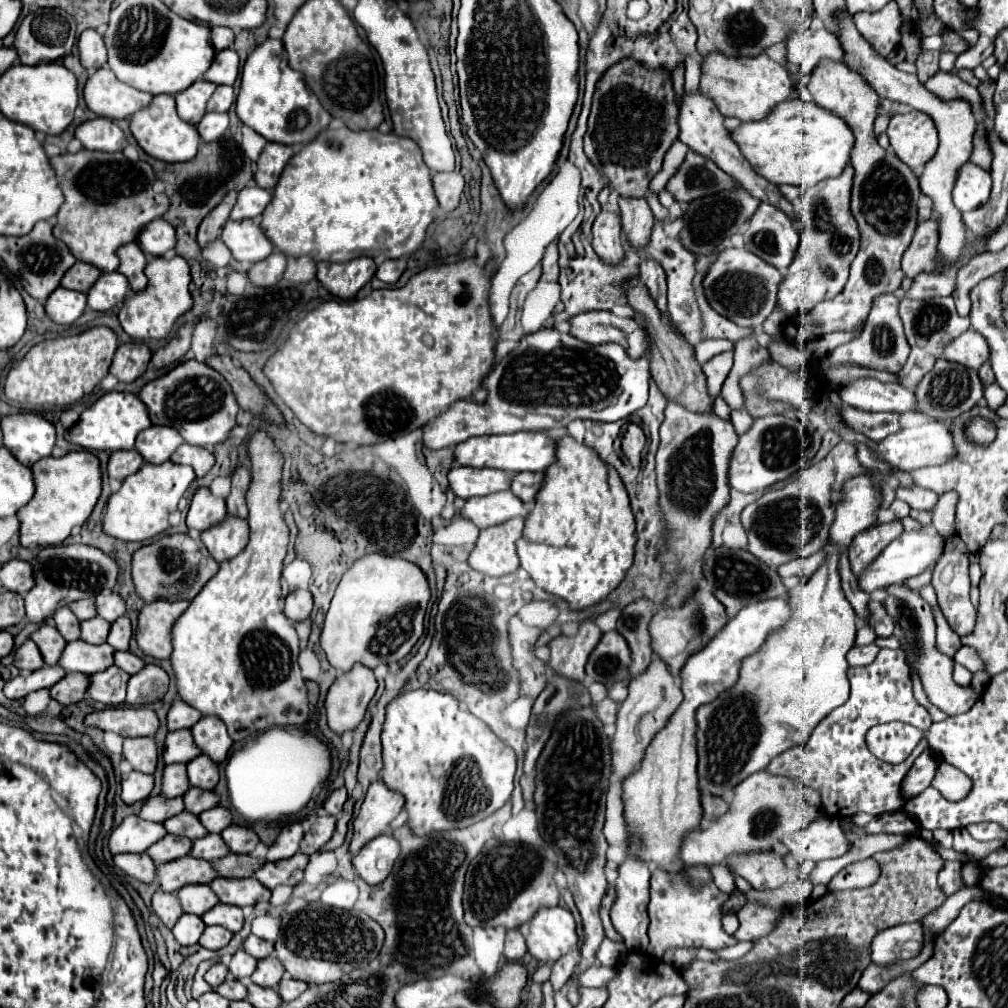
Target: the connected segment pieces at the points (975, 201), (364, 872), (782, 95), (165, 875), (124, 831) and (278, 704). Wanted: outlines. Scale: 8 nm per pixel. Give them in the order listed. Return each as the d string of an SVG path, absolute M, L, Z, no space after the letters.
M964 163L956 175L958 177L952 191L952 201L956 209L966 213L982 207L988 201L992 189L992 179L988 177L988 171L974 163Z
M386 831L384 835L364 845L362 851L352 859L352 865L358 877L362 877L368 885L378 885L392 871L398 853L398 841L392 837L392 831Z
M708 53L700 63L700 91L704 97L712 97L724 117L736 117L740 121L764 119L778 103L786 101L794 93L792 73L770 59L766 53L756 57L720 57L720 53Z
M192 855L180 857L170 863L162 863L158 867L160 887L170 893L176 893L180 887L190 885L190 883L210 883L216 877L218 873L216 869L212 869L210 861L196 859Z
M138 815L126 817L110 835L110 851L116 853L142 853L166 835L162 823L144 821Z
M254 431L248 439L246 451L252 465L252 485L248 487L246 497L250 509L250 541L242 553L232 557L232 561L220 563L218 573L202 587L190 607L178 617L172 629L174 651L170 657L176 673L178 695L202 715L220 717L234 741L242 741L270 727L300 727L308 719L306 685L298 667L298 635L282 613L280 573L290 543L290 531L280 509L284 457L266 431Z

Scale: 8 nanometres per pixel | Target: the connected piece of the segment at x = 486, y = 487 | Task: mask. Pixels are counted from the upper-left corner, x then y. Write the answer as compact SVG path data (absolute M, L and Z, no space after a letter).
M452 467L448 473L450 489L454 495L468 499L476 495L490 495L496 491L510 489L512 473L504 473L502 469L476 469L476 467Z

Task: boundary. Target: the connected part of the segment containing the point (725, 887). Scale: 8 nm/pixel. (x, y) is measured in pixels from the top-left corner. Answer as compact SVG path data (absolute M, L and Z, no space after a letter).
M724 863L714 865L714 867L712 867L712 875L714 875L714 883L716 883L716 887L718 887L722 893L728 893L728 895L730 895L730 893L736 889L730 871L724 869Z

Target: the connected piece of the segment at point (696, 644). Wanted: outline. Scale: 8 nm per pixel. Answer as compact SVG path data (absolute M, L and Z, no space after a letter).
M698 589L692 593L692 597L680 607L680 609L662 609L658 611L650 621L650 637L652 637L652 649L654 653L664 659L672 671L674 677L678 677L682 665L690 655L700 651L702 647L712 641L712 637L728 623L728 615L724 613L724 605L712 597L710 591Z

